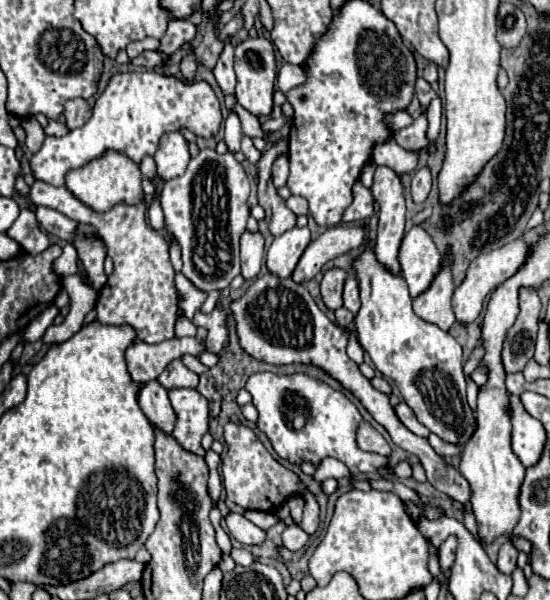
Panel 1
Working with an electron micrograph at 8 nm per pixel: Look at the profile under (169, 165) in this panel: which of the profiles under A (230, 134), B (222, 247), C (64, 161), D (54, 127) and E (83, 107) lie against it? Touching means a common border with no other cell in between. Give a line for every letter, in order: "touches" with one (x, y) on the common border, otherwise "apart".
A: apart
B: touches (181, 174)
C: touches (161, 138)
D: apart
E: apart

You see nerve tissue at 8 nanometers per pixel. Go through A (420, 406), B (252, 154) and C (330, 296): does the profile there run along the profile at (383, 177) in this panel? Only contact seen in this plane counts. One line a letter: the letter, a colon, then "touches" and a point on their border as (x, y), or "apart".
A: touches (375, 243)
B: apart
C: apart

